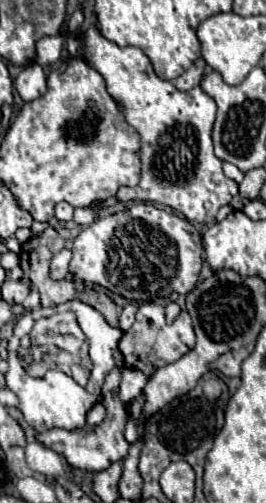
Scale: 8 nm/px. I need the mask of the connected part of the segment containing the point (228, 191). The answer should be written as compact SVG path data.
M89 26L81 40L83 60L105 78L107 92L119 104L125 120L141 136L141 180L135 188L121 188L115 196L117 202L149 200L171 206L189 222L215 224L217 210L237 194L237 182L223 174L223 162L213 154L211 130L217 112L213 98L199 86L189 92L177 90L169 80L153 72L149 58L139 48L121 48L109 42L97 26Z

